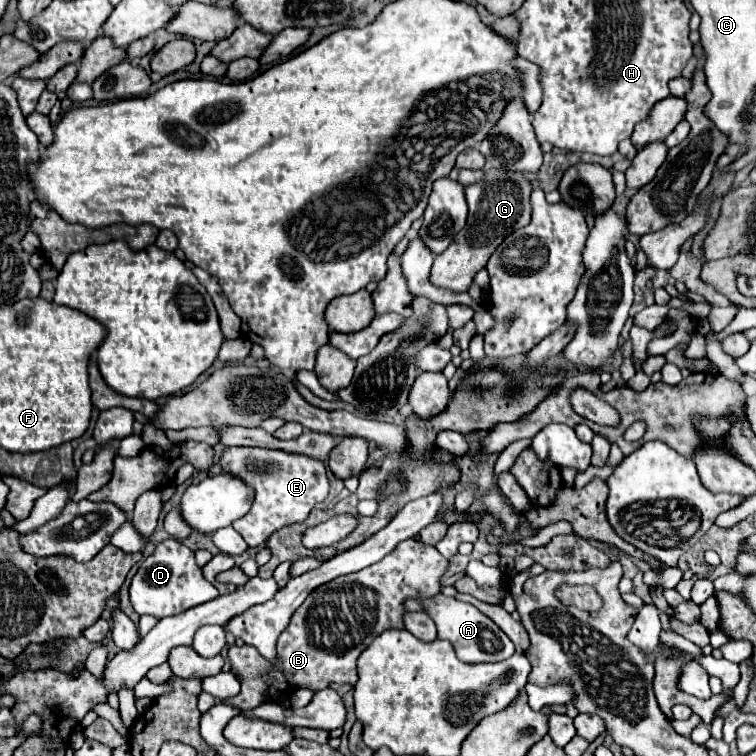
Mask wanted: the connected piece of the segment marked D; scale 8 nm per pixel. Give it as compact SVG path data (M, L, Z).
M168 538L156 546L156 550L140 564L130 584L132 608L142 616L150 614L158 620L180 614L192 606L208 602L218 596L218 590L202 576L200 566L194 562L194 552L182 542Z

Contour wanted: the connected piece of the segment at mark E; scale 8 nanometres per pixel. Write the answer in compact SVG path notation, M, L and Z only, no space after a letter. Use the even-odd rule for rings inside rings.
M228 446L224 448L218 464L224 472L238 476L244 484L250 484L250 488L254 488L254 504L250 512L232 524L232 528L246 540L250 548L262 546L272 532L280 530L286 524L304 522L310 510L326 500L330 490L324 462L310 456L296 456L272 448Z

